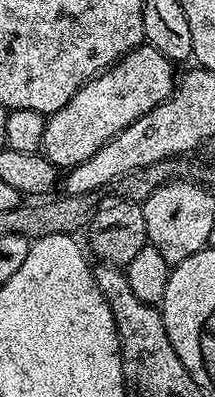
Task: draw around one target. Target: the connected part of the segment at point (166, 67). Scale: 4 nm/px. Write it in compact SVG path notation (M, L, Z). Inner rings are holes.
M144 44L131 50L108 70L88 80L65 108L47 118L41 153L60 168L81 165L93 152L113 140L113 136L133 124L133 120L171 95L177 81L175 70L173 63L157 52L157 48Z

